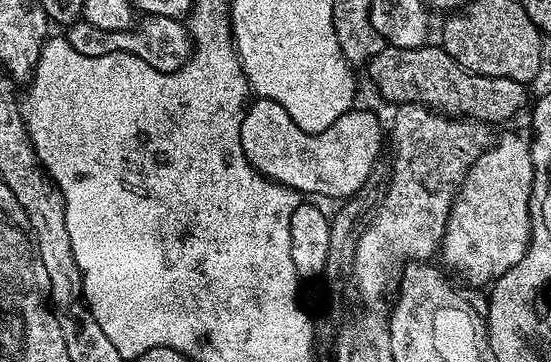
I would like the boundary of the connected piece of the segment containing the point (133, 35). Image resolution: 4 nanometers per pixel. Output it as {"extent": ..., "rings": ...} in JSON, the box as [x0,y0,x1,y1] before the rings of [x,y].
{"extent":[66,16,194,72],"rings":[[[149,16],[126,30],[98,30],[98,26],[90,26],[83,18],[74,24],[67,25],[66,39],[78,54],[101,56],[125,52],[142,58],[142,62],[150,62],[150,66],[159,72],[176,72],[188,61],[194,51],[192,37],[185,25],[175,16]]]}

